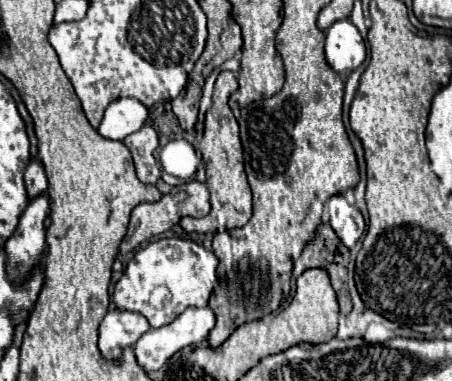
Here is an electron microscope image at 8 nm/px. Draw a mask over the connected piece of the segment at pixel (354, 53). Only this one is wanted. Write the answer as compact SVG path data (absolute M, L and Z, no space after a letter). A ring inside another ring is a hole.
M350 20L334 22L326 32L324 54L336 74L348 76L354 72L366 60L366 46L358 28Z

